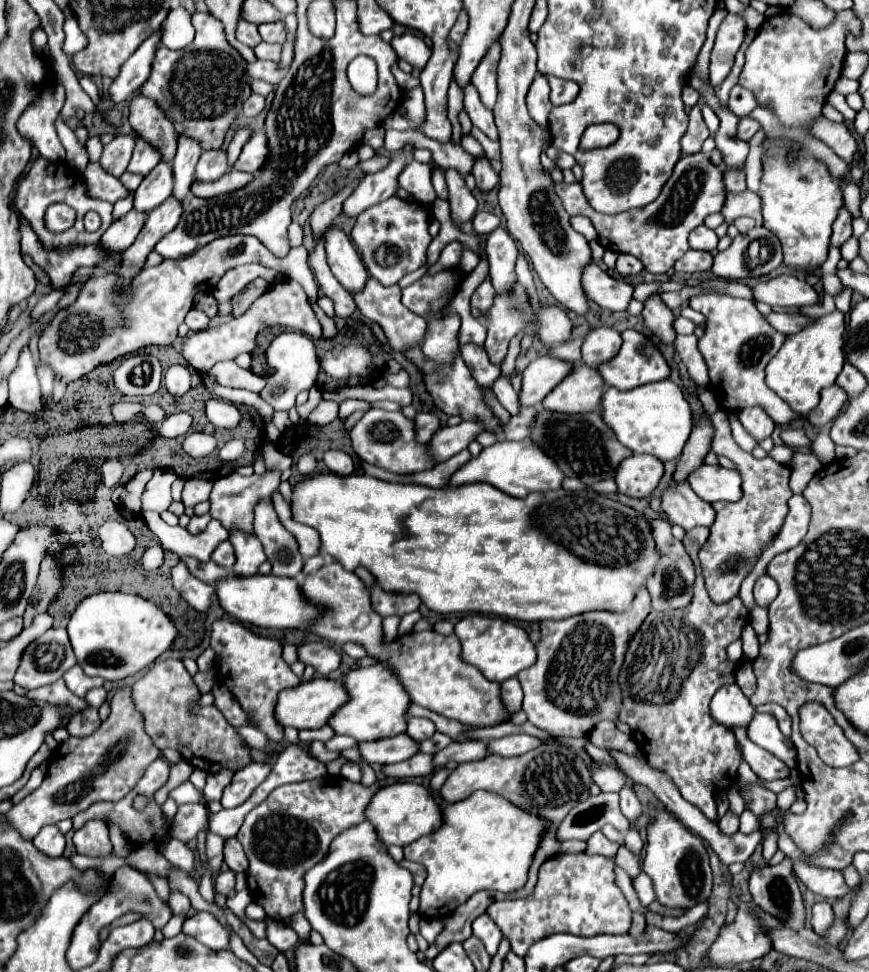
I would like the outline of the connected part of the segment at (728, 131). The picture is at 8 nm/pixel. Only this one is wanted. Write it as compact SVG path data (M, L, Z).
M707 91L705 97L707 97L707 105L715 111L715 115L721 121L721 125L719 125L719 129L715 133L715 143L717 143L717 149L723 153L723 161L727 165L733 165L733 167L743 167L745 157L749 153L749 143L737 139L739 117L731 115L729 109L721 107L719 101L715 99L713 91Z

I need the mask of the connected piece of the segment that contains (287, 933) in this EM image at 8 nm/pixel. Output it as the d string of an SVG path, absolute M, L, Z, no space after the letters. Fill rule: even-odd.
M269 917L266 920L266 938L273 946L277 947L278 951L285 952L300 943L298 935L291 927Z

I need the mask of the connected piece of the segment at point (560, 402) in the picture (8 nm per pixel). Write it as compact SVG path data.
M573 363L569 375L543 399L543 407L559 413L597 411L601 393L603 379L599 373L585 363Z

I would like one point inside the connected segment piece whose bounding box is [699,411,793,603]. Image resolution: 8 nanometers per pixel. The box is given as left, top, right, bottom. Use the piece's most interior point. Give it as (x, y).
(741, 529)

